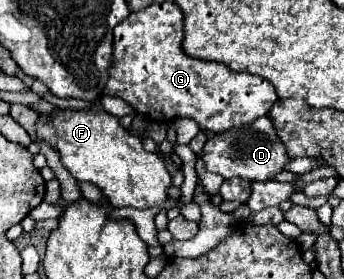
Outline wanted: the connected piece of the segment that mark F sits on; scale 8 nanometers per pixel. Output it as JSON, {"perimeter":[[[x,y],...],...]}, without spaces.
{"perimeter":[[[62,109],[60,113],[42,113],[42,117],[38,117],[38,121],[36,121],[36,137],[40,141],[44,141],[48,147],[58,151],[62,165],[78,181],[88,181],[88,183],[94,183],[96,187],[100,187],[112,207],[134,207],[134,209],[156,207],[166,199],[166,189],[172,185],[172,177],[170,177],[164,161],[156,153],[144,151],[142,139],[138,135],[126,131],[116,117],[112,117],[104,111]]]}

